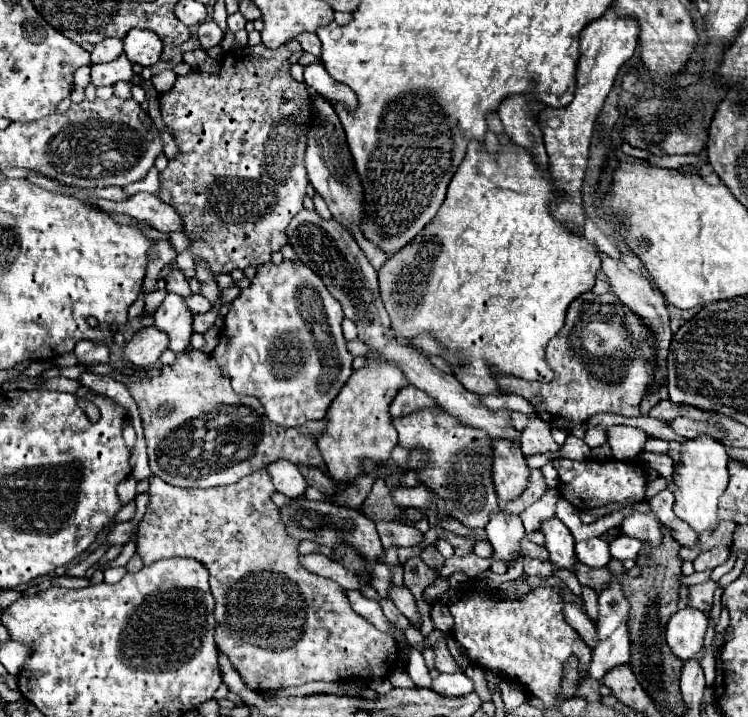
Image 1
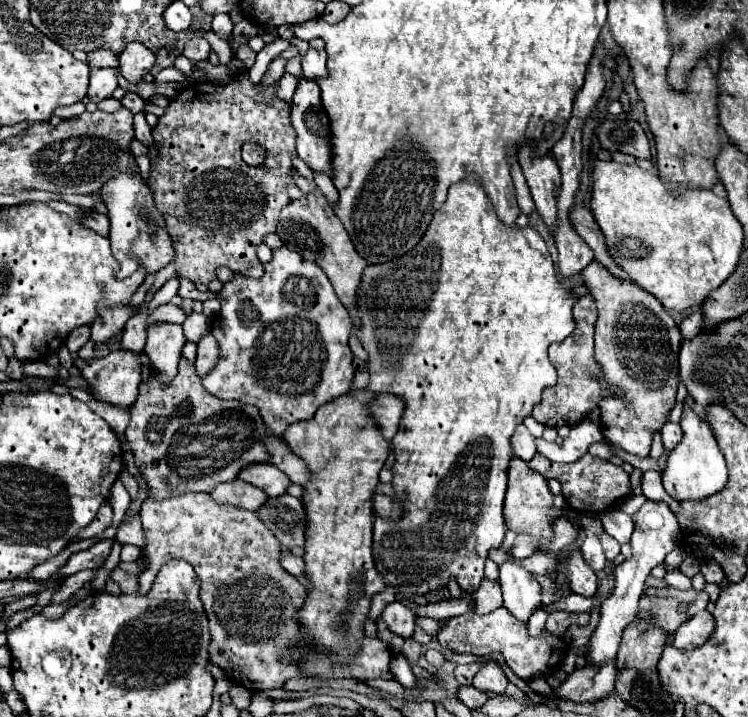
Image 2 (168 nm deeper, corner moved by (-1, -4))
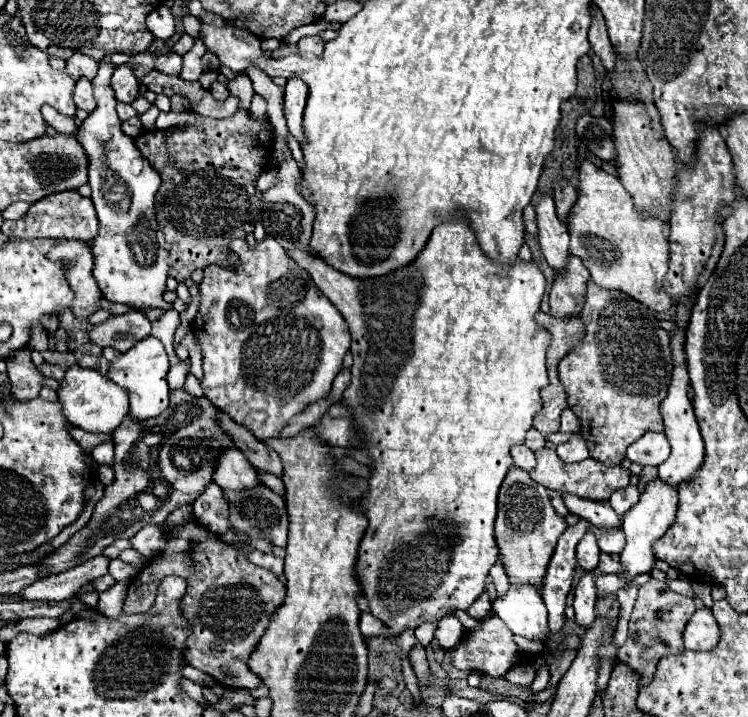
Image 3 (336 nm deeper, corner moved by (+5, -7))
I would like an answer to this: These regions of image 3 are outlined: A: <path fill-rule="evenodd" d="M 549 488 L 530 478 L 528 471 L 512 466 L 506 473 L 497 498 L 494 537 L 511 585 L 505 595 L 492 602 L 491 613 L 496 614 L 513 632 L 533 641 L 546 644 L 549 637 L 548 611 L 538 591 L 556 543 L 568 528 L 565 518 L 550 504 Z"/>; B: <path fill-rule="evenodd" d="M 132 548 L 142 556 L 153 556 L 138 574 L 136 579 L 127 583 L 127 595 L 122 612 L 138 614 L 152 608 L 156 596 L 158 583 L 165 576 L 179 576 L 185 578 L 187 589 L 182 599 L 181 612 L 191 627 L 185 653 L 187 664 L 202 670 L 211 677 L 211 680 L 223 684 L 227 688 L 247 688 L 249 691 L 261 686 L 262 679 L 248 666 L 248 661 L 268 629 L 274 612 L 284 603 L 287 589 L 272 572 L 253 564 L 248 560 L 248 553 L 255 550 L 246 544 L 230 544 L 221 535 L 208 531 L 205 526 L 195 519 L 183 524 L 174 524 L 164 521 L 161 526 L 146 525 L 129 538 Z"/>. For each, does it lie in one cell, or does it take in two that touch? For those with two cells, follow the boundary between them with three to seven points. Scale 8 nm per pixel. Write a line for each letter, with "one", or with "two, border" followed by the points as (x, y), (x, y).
A: two, border (511, 585), (524, 582), (532, 584), (537, 589)
B: two, border (160, 526), (166, 539), (164, 547), (154, 557)

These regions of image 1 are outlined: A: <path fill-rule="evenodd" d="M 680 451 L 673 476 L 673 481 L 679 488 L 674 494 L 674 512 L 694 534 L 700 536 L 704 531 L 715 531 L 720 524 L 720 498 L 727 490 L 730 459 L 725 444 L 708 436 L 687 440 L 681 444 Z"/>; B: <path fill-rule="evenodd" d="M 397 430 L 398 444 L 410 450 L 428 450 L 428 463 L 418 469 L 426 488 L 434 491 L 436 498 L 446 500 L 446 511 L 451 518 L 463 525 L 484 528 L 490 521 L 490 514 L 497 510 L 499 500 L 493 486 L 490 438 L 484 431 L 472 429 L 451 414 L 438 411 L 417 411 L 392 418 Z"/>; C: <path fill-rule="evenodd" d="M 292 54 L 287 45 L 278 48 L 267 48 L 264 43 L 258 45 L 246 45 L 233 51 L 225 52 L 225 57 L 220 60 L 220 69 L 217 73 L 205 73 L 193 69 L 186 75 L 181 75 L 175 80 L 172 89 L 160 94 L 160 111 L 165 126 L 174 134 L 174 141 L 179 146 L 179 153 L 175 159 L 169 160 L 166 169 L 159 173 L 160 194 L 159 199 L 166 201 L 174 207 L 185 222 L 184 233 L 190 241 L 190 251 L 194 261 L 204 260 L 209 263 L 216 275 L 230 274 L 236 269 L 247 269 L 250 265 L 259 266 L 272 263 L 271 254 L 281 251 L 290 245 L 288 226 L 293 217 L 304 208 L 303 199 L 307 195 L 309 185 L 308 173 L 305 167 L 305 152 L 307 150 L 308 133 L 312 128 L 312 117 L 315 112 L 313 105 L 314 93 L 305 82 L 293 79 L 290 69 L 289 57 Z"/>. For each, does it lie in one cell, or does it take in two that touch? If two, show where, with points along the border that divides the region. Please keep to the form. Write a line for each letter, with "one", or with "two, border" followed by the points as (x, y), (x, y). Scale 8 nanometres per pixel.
A: one
B: one
C: one

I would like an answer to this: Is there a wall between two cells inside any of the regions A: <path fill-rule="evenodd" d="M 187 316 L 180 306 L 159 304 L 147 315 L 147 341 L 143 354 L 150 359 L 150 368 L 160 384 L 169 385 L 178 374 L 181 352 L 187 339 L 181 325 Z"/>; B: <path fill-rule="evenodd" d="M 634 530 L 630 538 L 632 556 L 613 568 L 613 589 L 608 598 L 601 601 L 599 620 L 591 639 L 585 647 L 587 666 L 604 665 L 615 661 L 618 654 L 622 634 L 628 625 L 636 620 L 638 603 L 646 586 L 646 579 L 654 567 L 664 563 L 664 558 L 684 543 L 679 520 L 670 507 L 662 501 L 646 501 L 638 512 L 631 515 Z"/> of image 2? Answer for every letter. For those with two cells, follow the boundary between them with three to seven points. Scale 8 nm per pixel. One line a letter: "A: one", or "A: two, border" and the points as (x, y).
A: two, border (149, 326), (161, 322), (175, 323), (180, 326)
B: one

